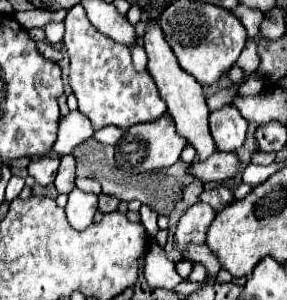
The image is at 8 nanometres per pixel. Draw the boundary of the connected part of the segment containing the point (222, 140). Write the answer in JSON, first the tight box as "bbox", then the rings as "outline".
{"bbox":[210,105,246,151],"outline":[[[224,105],[210,113],[210,131],[218,151],[236,151],[246,139],[246,119],[232,105]]]}

